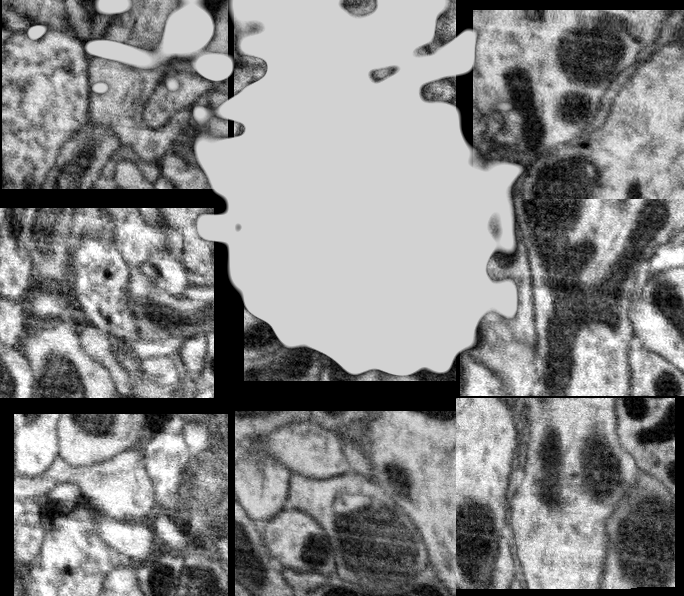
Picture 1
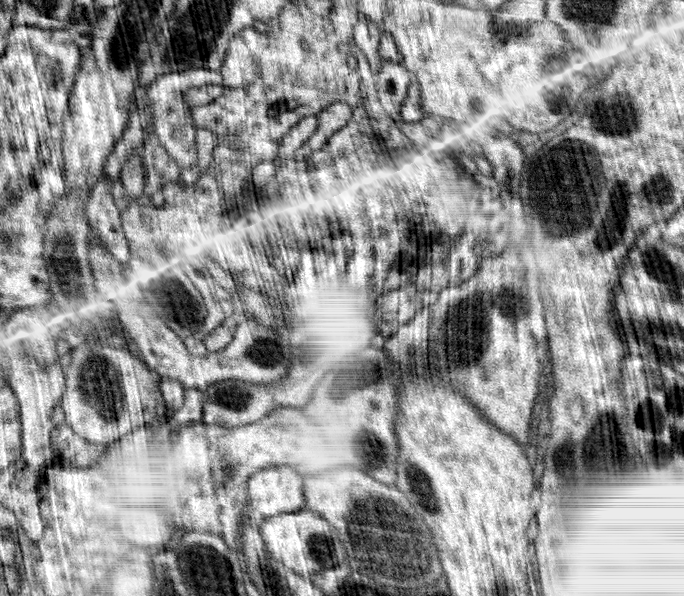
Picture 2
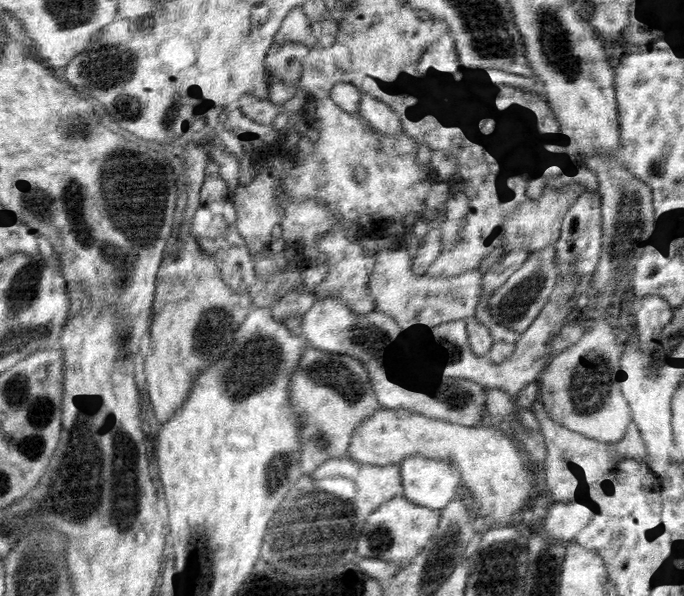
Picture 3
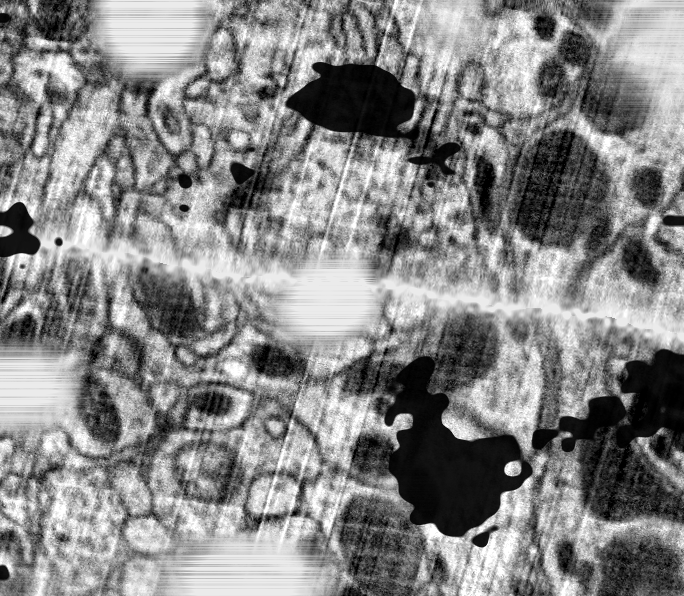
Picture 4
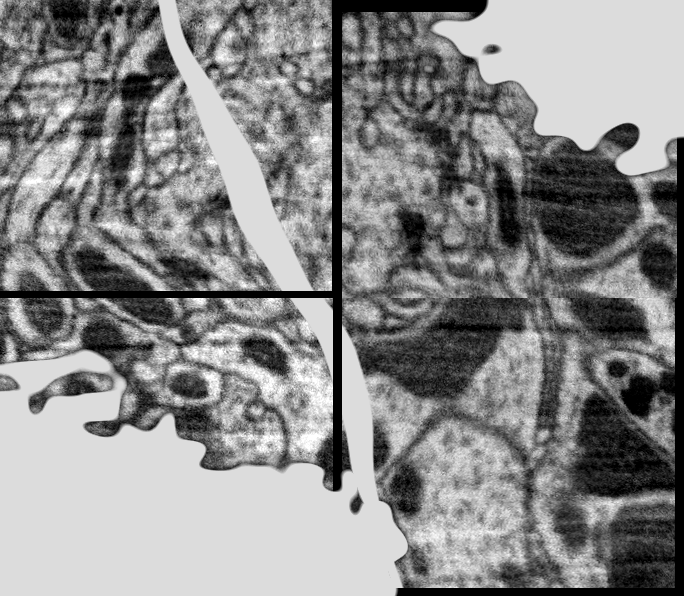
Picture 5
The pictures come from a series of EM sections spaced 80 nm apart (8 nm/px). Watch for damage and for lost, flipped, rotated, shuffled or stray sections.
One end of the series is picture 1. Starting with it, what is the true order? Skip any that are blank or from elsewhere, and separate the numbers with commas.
1, 3, 2, 4, 5

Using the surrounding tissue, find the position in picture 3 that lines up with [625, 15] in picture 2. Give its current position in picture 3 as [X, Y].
[39, 23]

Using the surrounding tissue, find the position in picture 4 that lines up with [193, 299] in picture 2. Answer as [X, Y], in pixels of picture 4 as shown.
[191, 300]

